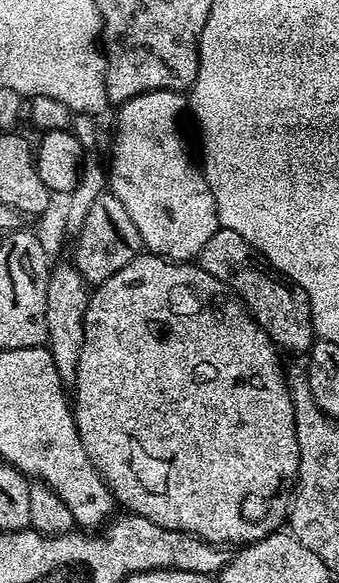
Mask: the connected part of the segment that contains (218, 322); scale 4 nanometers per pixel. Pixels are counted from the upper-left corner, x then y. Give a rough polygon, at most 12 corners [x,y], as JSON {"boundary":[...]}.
{"boundary":[[192,262],[91,291],[74,413],[125,511],[277,533],[272,339]]}

